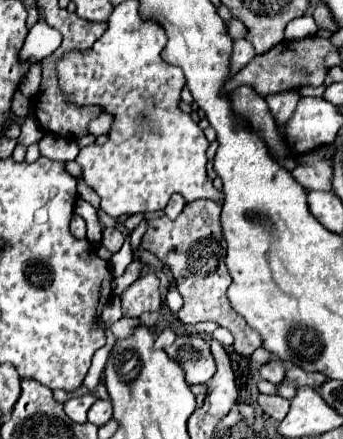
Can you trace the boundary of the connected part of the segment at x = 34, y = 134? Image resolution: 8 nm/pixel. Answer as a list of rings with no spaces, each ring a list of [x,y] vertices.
[[[27,115],[27,119],[21,125],[21,135],[19,135],[17,142],[23,147],[29,147],[31,143],[39,143],[43,137],[43,129],[41,125],[37,125],[37,119]]]

